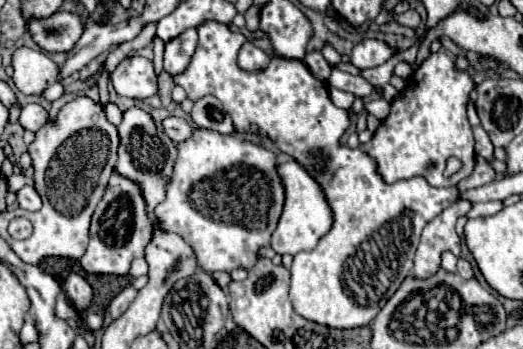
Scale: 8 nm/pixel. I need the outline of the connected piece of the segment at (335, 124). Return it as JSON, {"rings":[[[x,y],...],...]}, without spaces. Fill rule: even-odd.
{"rings":[[[207,21],[199,29],[199,45],[193,55],[193,61],[181,77],[173,77],[177,85],[181,85],[191,101],[197,101],[205,95],[215,95],[227,113],[231,115],[235,127],[241,133],[261,133],[277,143],[277,147],[291,157],[295,157],[325,189],[327,201],[333,209],[333,227],[321,237],[319,245],[313,251],[297,253],[291,265],[291,303],[293,309],[319,325],[333,329],[357,329],[371,325],[373,317],[381,309],[381,299],[385,293],[395,293],[397,285],[411,273],[415,249],[419,245],[419,235],[423,227],[433,221],[443,209],[457,203],[461,199],[461,191],[457,187],[437,189],[427,183],[425,177],[411,177],[393,185],[385,185],[381,177],[375,173],[373,159],[365,155],[361,149],[343,147],[339,143],[341,135],[349,127],[349,113],[331,103],[327,85],[315,79],[303,61],[285,61],[283,57],[273,57],[269,67],[261,73],[243,71],[237,65],[237,53],[245,37],[239,31],[231,31],[227,25],[217,25],[215,21]]]}

